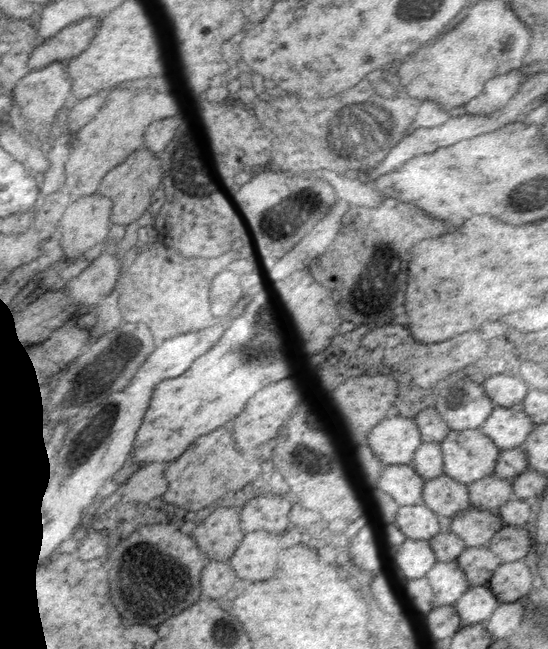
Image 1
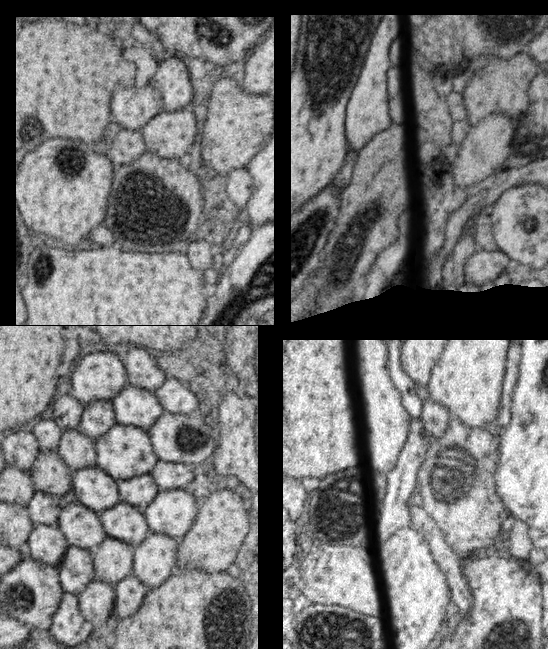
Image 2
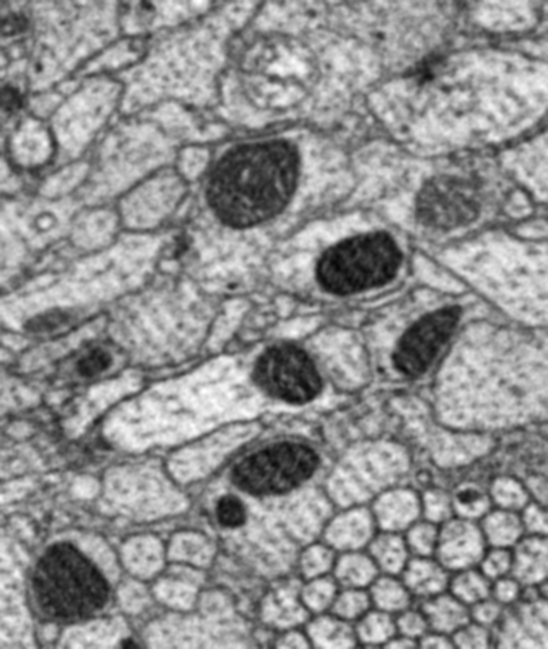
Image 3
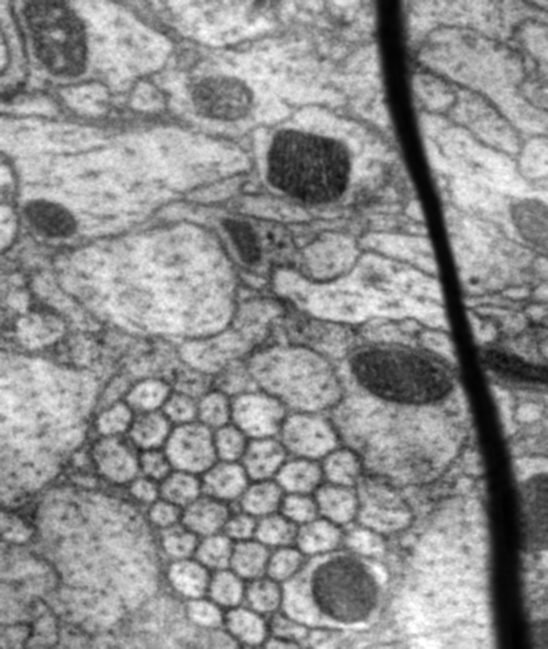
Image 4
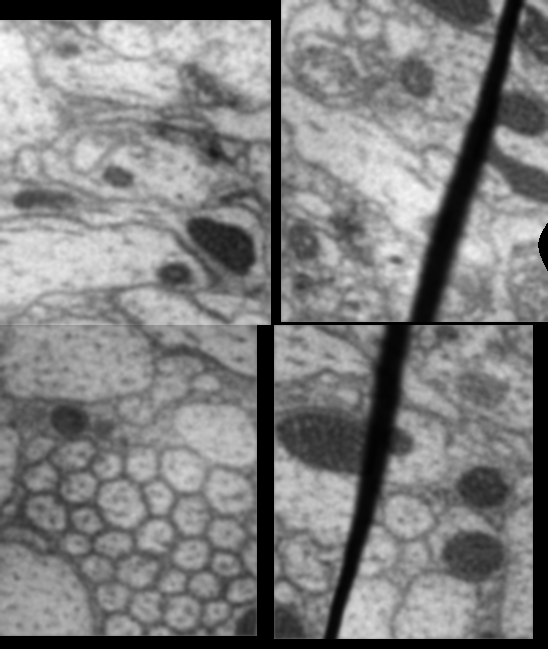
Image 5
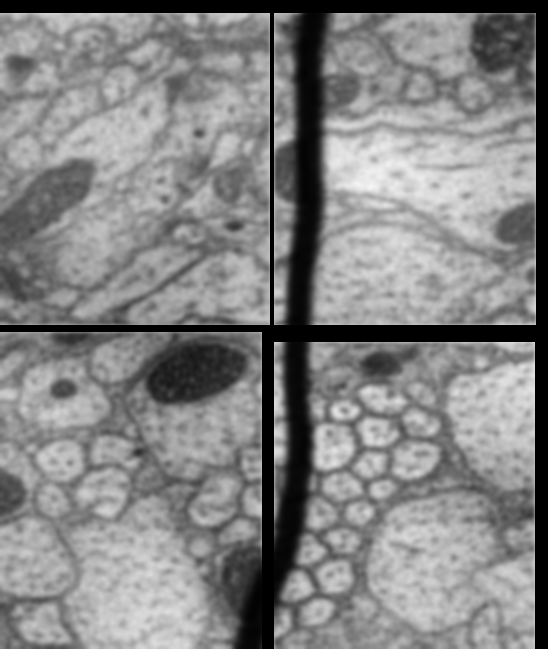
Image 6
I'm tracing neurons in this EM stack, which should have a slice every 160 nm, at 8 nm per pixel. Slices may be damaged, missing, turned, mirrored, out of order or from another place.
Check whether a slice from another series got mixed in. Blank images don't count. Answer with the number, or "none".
none

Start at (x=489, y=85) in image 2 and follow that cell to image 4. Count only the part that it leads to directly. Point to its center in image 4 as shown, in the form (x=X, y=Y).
(x=473, y=112)

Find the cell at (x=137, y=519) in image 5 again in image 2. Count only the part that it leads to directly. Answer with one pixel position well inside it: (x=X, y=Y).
(x=124, y=451)

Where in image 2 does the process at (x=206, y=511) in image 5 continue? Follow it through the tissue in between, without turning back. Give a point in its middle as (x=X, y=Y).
(x=126, y=522)

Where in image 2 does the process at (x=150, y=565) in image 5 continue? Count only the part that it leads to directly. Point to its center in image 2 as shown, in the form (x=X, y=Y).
(x=50, y=473)

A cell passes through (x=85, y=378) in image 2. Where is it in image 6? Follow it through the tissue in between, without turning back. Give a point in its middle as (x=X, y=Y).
(x=415, y=458)

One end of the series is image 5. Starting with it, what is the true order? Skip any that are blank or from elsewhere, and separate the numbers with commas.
5, 6, 4, 3, 1, 2

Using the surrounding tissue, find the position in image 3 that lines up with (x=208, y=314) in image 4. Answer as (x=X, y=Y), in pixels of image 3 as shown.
(x=452, y=413)

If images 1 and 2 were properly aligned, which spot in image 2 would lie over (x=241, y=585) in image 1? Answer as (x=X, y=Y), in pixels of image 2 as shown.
(x=111, y=129)

